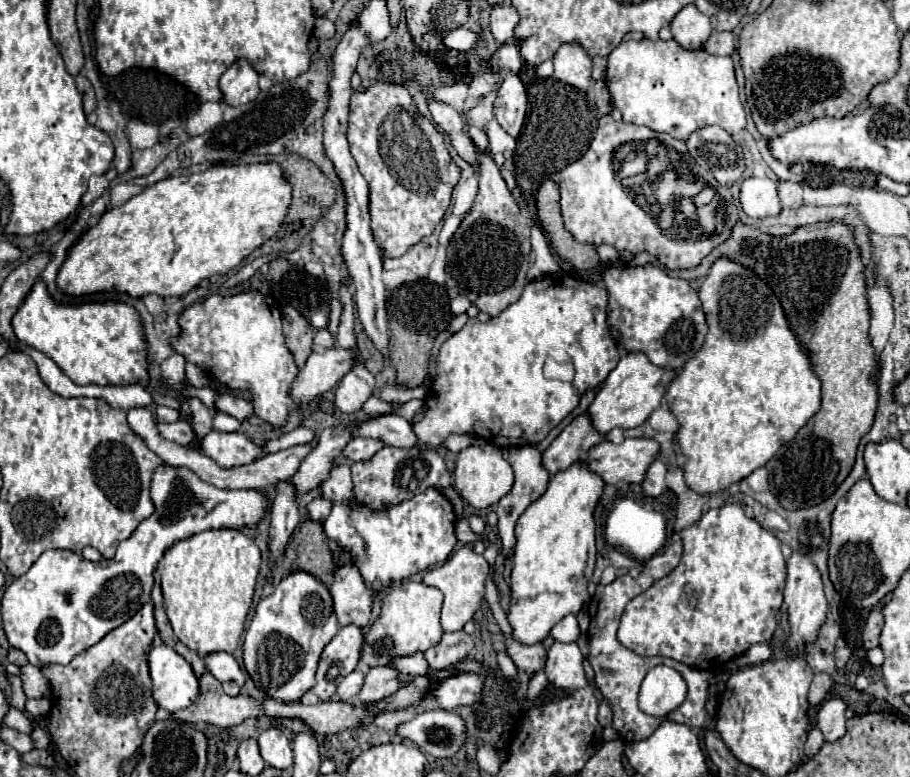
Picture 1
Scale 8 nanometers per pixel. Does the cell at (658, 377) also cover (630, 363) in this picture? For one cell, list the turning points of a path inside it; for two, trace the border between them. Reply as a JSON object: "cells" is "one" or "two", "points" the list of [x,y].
{"cells":"one","points":[[645,368]]}

